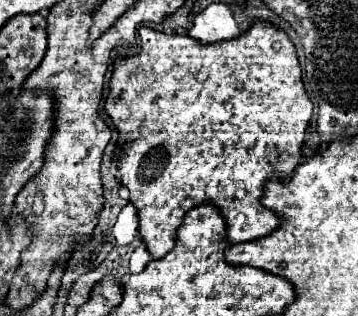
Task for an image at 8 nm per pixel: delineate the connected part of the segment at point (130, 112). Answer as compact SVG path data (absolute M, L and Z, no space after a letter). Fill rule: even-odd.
M257 19L239 37L229 39L229 41L209 43L209 45L199 43L197 39L193 39L189 35L177 35L177 33L165 35L165 33L155 31L151 27L141 27L139 29L139 41L141 41L141 47L139 47L139 51L135 55L127 55L127 57L117 57L115 59L113 77L109 81L111 91L109 91L109 97L105 101L103 111L111 117L113 125L119 131L119 145L121 143L125 145L123 153L119 153L119 181L131 191L129 201L137 207L137 213L139 213L139 235L145 241L151 257L153 259L161 259L163 255L167 255L173 249L173 245L175 245L175 235L177 235L177 229L181 225L183 215L191 207L197 207L197 205L207 203L207 201L221 209L221 213L223 213L223 217L227 221L227 239L229 239L229 243L253 241L253 239L265 237L271 231L275 231L277 225L279 225L277 215L273 215L271 211L267 211L261 205L263 185L271 177L287 177L287 175L291 175L291 171L299 165L307 123L309 123L309 119L313 115L313 103L311 103L311 99L309 99L309 95L307 95L307 91L303 87L299 59L297 59L297 53L295 53L295 47L293 47L289 35L283 29L275 27L273 23ZM275 41L279 41L279 49L273 47ZM279 153L287 153L287 159L285 161L277 161Z

